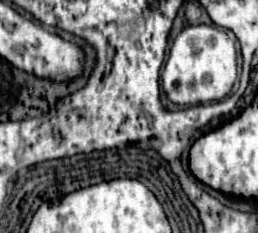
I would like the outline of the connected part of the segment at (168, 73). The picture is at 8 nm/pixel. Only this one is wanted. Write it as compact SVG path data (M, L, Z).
M215 24L184 28L176 36L162 72L162 88L168 100L178 102L180 106L196 106L198 102L216 102L229 95L239 78L237 56L241 52L237 40L234 42L234 35L230 30Z

